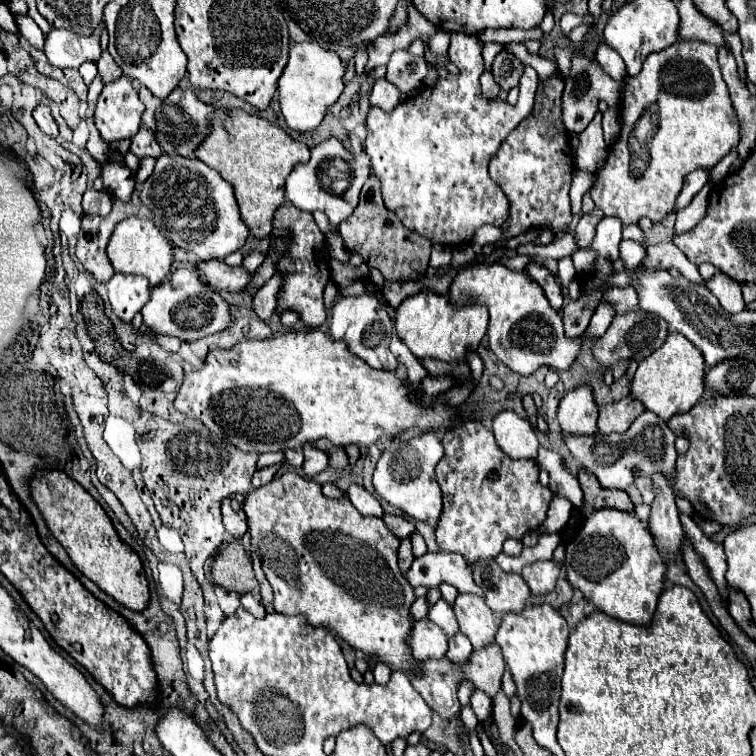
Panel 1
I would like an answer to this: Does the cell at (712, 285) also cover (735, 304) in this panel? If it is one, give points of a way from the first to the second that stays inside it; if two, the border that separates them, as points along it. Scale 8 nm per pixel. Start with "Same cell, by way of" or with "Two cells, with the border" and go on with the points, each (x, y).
Same cell, by way of (724, 293)

